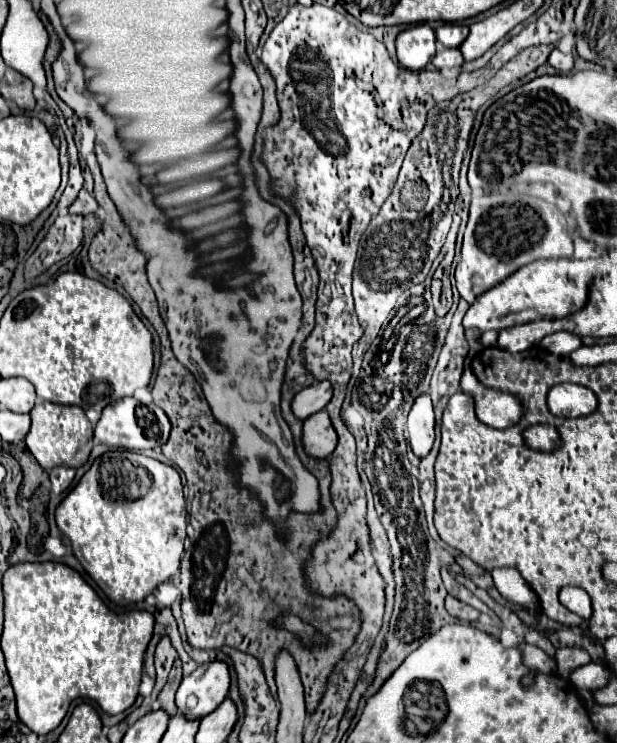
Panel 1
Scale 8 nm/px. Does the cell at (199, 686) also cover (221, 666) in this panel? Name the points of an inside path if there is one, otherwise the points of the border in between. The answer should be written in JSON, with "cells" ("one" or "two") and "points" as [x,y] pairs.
{"cells":"one","points":[[210,676]]}

